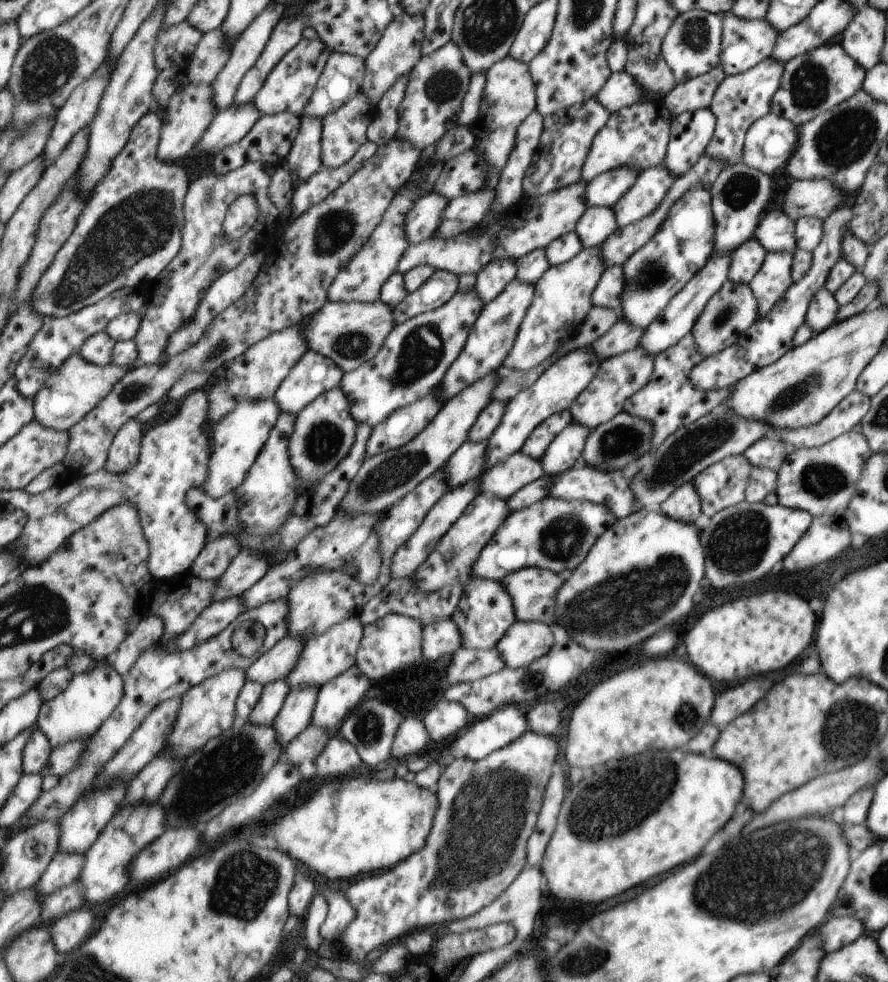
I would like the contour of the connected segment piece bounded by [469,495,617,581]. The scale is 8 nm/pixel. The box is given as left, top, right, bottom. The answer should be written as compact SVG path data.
M547 495L506 517L486 547L479 552L471 566L469 581L501 581L508 574L528 567L549 569L555 573L573 572L616 519L607 505L585 500L565 501Z

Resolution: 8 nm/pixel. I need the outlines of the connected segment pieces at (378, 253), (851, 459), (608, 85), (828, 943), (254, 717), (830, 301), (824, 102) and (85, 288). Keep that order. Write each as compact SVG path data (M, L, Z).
M417 166L417 172L414 172L413 178L390 201L389 207L382 215L379 224L371 232L367 243L355 254L351 263L342 272L339 272L339 275L335 278L334 284L328 293L330 300L345 303L373 303L378 300L383 284L390 279L391 275L395 274L398 261L409 246L402 230L402 226L405 224L405 215L410 211L411 204L415 200L420 199L425 193L431 192L432 185L438 178L440 171L441 166L429 166L421 171L418 170Z
M852 431L819 447L790 448L785 462L776 471L776 504L803 510L813 518L821 515L842 517L855 494L854 485L858 483L863 464L870 459L871 454L866 438Z
M624 71L611 73L594 100L609 114L622 107L629 107L633 103L646 102L644 91L641 91L640 87L632 81L632 77Z
M851 915L831 916L819 929L819 940L823 952L830 953L851 944L865 934L861 920Z
M286 678L265 685L261 699L251 714L249 722L253 725L273 725L284 708L290 692L291 688Z
M823 287L814 293L806 309L805 322L817 334L835 322L837 308L834 297Z
M824 43L818 48L791 58L784 64L779 87L773 94L770 113L785 117L801 127L815 116L838 107L862 89L866 72L837 43Z
M155 108L132 129L125 149L114 159L109 173L97 184L77 228L57 254L53 265L40 279L32 295L32 310L43 317L67 317L87 306L107 299L123 288L154 282L182 251L184 201L190 188L189 176L181 162L158 160L164 120Z

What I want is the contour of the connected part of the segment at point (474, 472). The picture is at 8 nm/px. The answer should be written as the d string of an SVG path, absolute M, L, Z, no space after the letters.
M468 439L442 465L444 471L444 484L452 490L457 486L462 486L468 481L475 480L480 474L480 469L484 460L484 449L486 441L473 443Z

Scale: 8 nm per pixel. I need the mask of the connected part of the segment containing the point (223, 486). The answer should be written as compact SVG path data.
M274 398L263 401L242 401L234 412L226 415L211 431L213 451L208 465L208 478L204 488L213 499L235 492L246 480L262 449L270 440L271 432L278 424L283 411Z

